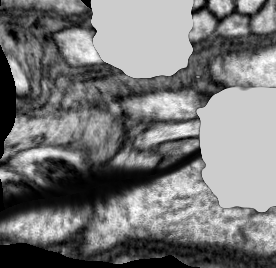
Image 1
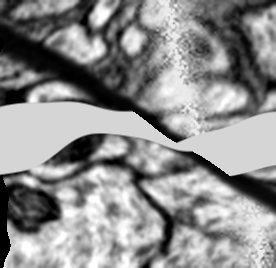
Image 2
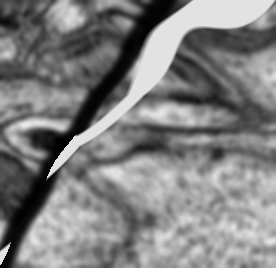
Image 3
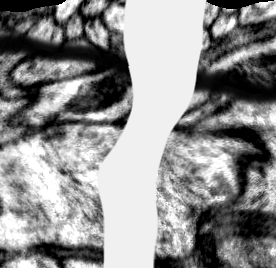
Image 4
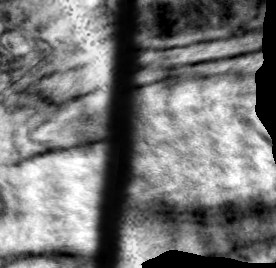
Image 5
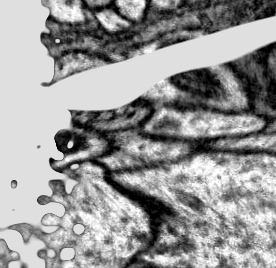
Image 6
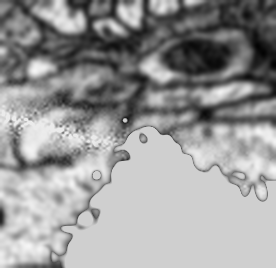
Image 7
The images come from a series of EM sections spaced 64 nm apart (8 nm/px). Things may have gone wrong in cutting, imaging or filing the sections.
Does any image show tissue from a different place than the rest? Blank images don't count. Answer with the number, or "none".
none

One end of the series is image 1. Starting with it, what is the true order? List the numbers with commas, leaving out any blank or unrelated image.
1, 3, 2, 6, 7, 5, 4

